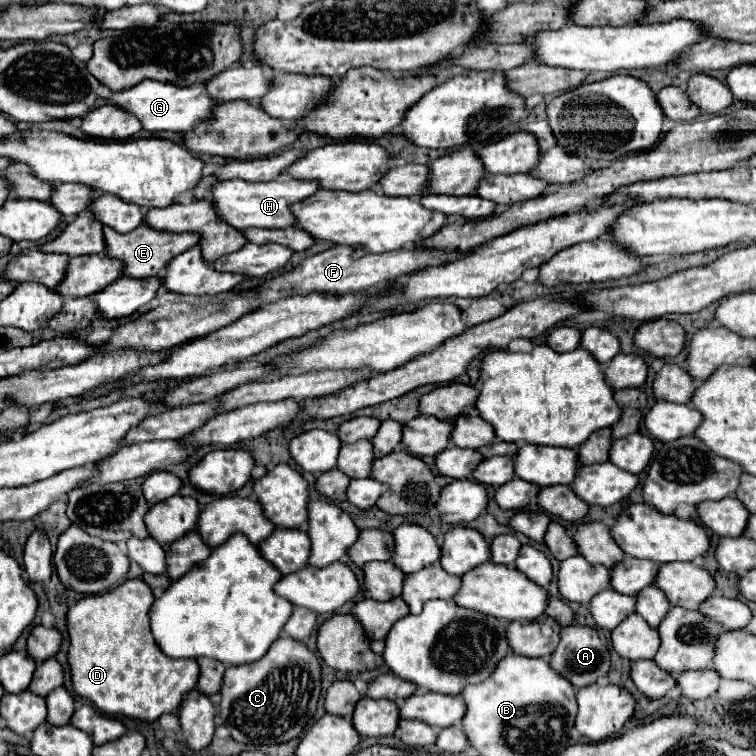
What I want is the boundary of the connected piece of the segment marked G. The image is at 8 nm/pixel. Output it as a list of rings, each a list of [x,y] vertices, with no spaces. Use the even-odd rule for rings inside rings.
[[[142,81],[132,89],[110,93],[110,97],[106,97],[106,103],[138,117],[138,121],[142,123],[142,129],[148,133],[186,131],[188,127],[194,127],[194,123],[208,119],[208,115],[212,113],[212,107],[216,105],[216,101],[208,101],[204,85],[168,87],[168,83],[156,83],[156,81]]]

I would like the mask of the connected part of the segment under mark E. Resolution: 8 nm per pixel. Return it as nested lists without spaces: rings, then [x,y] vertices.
[[[140,225],[130,233],[116,233],[112,227],[102,227],[104,229],[104,241],[106,241],[106,255],[110,259],[120,259],[122,261],[122,275],[134,277],[134,279],[146,279],[146,277],[156,277],[158,271],[162,271],[168,265],[168,259],[176,257],[178,253],[188,251],[198,243],[196,235],[192,233],[166,233],[166,231],[154,231],[148,225]]]

